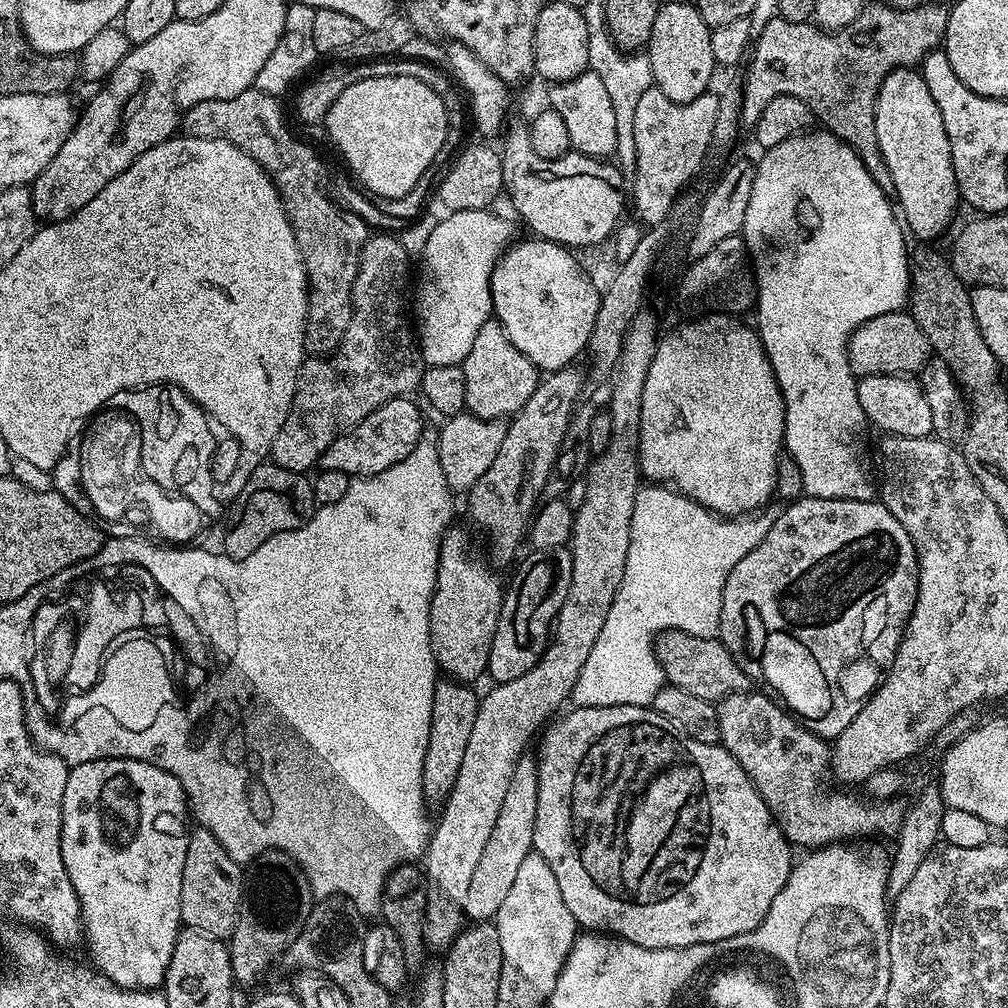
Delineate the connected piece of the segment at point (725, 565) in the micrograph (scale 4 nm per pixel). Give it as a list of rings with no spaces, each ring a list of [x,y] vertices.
[[[651,482],[641,486],[636,491],[636,497],[634,498],[634,514],[630,522],[630,550],[626,558],[624,577],[620,583],[618,594],[610,606],[610,614],[606,614],[606,626],[602,626],[602,634],[598,634],[598,642],[594,642],[594,650],[590,650],[590,658],[586,658],[586,666],[582,666],[582,670],[578,674],[578,682],[574,686],[570,697],[571,703],[582,708],[622,706],[623,704],[629,704],[630,706],[651,705],[654,694],[658,694],[658,690],[665,687],[666,684],[664,671],[656,657],[654,647],[656,637],[661,632],[671,632],[673,630],[685,632],[698,638],[713,638],[719,633],[720,615],[722,614],[722,594],[726,586],[726,578],[730,578],[730,570],[734,570],[734,566],[738,566],[738,562],[742,562],[742,558],[746,558],[746,554],[750,554],[750,550],[754,550],[754,546],[758,546],[758,542],[762,542],[762,538],[766,538],[766,534],[770,534],[770,526],[773,519],[773,513],[768,513],[768,510],[761,511],[759,515],[749,514],[739,518],[725,518],[716,515],[715,512],[711,512],[708,508],[703,508],[698,502],[694,502],[689,496],[683,496],[682,493],[677,492],[674,488]]]

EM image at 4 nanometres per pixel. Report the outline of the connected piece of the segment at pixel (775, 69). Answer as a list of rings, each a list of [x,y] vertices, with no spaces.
[[[869,3],[860,16],[835,34],[821,30],[815,23],[790,22],[777,16],[758,33],[758,39],[751,49],[752,61],[748,64],[748,73],[742,83],[740,98],[740,119],[745,125],[755,126],[758,118],[762,118],[762,110],[766,110],[766,102],[778,94],[790,94],[802,98],[810,106],[813,117],[820,120],[827,131],[835,133],[840,140],[845,140],[862,158],[866,170],[878,186],[890,198],[895,197],[894,178],[890,174],[890,166],[886,166],[886,158],[882,154],[882,146],[878,146],[878,130],[876,129],[876,99],[882,82],[896,68],[910,68],[919,65],[929,52],[941,47],[946,26],[948,25],[947,7],[940,4],[916,4],[913,8],[891,8],[888,4]]]

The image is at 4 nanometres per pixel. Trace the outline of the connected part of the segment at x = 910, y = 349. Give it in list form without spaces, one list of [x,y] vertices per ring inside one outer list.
[[[908,310],[878,314],[878,318],[858,326],[848,339],[848,361],[857,377],[874,374],[916,374],[929,359],[930,349],[926,334],[922,334],[922,326],[918,326],[918,322]]]

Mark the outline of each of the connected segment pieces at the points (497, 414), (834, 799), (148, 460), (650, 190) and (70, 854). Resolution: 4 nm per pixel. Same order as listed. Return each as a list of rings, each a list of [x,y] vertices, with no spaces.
[[[489,318],[470,346],[462,365],[464,370],[464,406],[479,420],[504,420],[511,418],[526,406],[542,376],[535,364],[510,342],[504,327],[495,318]]]
[[[755,690],[725,696],[716,704],[718,730],[720,744],[738,761],[742,770],[746,770],[762,802],[766,802],[770,814],[779,822],[788,843],[793,846],[801,844],[804,850],[815,850],[826,848],[829,844],[860,842],[856,840],[862,839],[863,836],[872,836],[875,832],[881,832],[884,836],[899,832],[906,813],[905,805],[903,803],[900,805],[899,799],[873,802],[863,795],[855,796],[852,793],[855,791],[852,790],[840,790],[844,792],[836,792],[831,796],[830,793],[820,789],[824,779],[829,779],[830,776],[829,741],[822,739],[821,736],[815,736],[797,717],[785,711],[771,695],[768,696],[763,696]]]
[[[153,384],[133,388],[130,392],[119,392],[114,394],[111,403],[135,418],[140,427],[140,466],[143,475],[148,475],[158,487],[177,492],[177,497],[185,498],[201,514],[218,511],[220,504],[212,500],[212,488],[208,485],[208,479],[212,476],[212,455],[216,452],[213,425],[208,413],[183,390],[171,384]]]
[[[655,87],[646,90],[634,110],[634,150],[636,151],[636,176],[630,181],[630,200],[636,203],[636,212],[645,220],[645,225],[661,224],[672,215],[672,208],[680,199],[692,175],[700,168],[708,148],[713,145],[714,118],[718,118],[719,95],[715,91],[703,92],[694,102],[679,104],[670,102],[666,94]]]
[[[114,758],[113,760],[91,760],[90,762],[82,762],[69,767],[68,777],[66,778],[66,794],[62,794],[62,814],[64,815],[64,833],[62,834],[62,862],[66,866],[66,874],[70,874],[70,882],[74,886],[74,894],[78,894],[78,902],[80,903],[80,919],[84,921],[83,939],[88,940],[88,956],[89,961],[94,962],[94,967],[100,975],[106,977],[111,984],[117,984],[120,988],[139,988],[141,990],[156,990],[163,985],[164,975],[170,966],[170,958],[174,954],[174,942],[178,938],[182,927],[180,919],[180,899],[182,898],[182,866],[186,866],[186,846],[190,835],[190,809],[188,807],[188,795],[182,790],[182,782],[178,782],[178,778],[174,778],[174,774],[170,774],[166,770],[158,770],[158,766],[154,766],[150,762],[142,762],[141,760],[123,760],[122,758]]]

